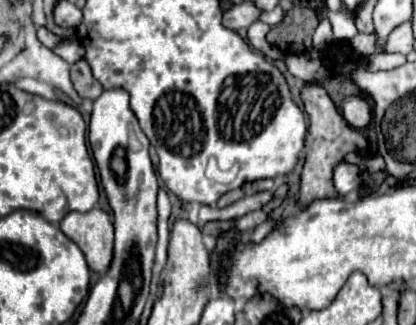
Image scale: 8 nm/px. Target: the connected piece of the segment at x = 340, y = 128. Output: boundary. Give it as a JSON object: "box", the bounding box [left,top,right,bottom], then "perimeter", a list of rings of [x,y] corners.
{"box":[300,82,368,202],"perimeter":[[[304,82],[300,88],[300,98],[310,116],[310,128],[306,136],[306,164],[302,170],[302,186],[300,186],[300,202],[312,202],[318,198],[334,198],[338,196],[332,186],[332,170],[348,152],[364,152],[368,148],[368,140],[340,116],[328,92],[318,86]]]}

